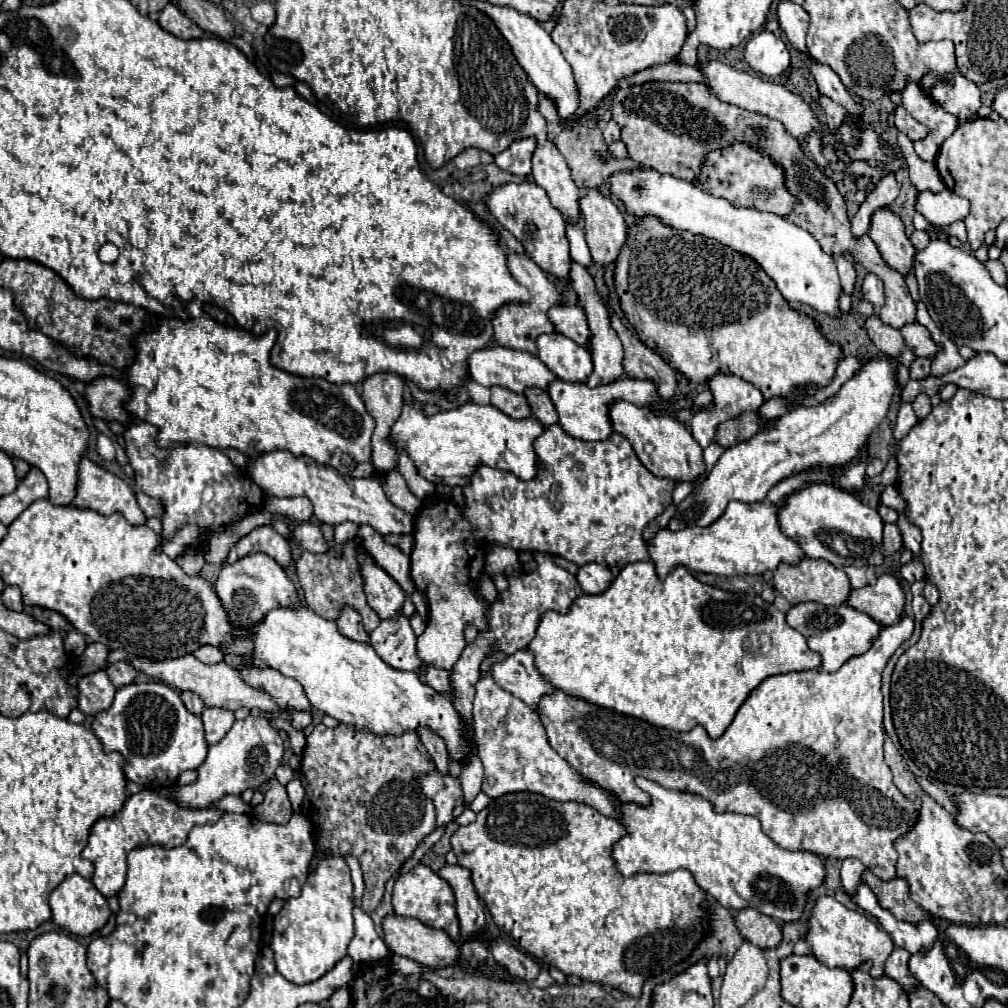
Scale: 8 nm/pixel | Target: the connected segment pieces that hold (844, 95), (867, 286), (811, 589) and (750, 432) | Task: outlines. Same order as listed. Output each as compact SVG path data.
M812 60L812 74L816 78L816 84L818 84L818 90L832 98L836 104L844 106L848 110L848 114L854 114L854 116L862 116L864 112L864 106L860 102L856 102L852 98L852 94L846 90L846 86L840 82L840 78L836 76L836 72L828 70L828 66L820 66L816 60Z
M868 274L864 278L862 292L866 294L866 300L870 300L876 308L884 306L884 300L886 300L886 296L884 296L884 282L876 274Z
M804 558L798 566L788 566L788 564L780 564L774 572L774 590L778 594L782 594L790 604L800 604L806 600L812 602L820 602L826 606L842 606L848 602L848 596L852 592L850 580L844 574L844 570L834 568L830 562L824 560L812 560L812 558Z
M748 410L736 418L730 418L722 424L718 424L714 442L724 448L732 448L736 444L748 442L752 436L770 428L770 424L774 424L774 422L776 422L776 418L762 418L762 414L758 410Z

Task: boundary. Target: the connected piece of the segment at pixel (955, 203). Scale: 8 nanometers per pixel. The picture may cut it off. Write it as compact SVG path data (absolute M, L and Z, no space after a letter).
M944 190L940 194L920 192L916 200L916 210L930 222L948 226L952 222L964 220L970 214L970 202L952 190Z

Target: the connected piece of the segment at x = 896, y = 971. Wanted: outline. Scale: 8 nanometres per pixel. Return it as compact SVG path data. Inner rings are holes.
M896 948L886 962L886 976L892 978L894 982L898 982L906 994L918 988L918 980L914 978L914 974L908 968L908 960L910 960L910 954L906 950Z

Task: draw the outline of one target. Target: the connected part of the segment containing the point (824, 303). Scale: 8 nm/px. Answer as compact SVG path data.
M652 168L618 172L608 180L608 186L612 194L616 194L626 204L630 214L652 214L672 228L714 238L720 244L756 260L762 270L776 282L780 294L788 302L808 304L820 314L840 318L842 284L838 280L834 256L824 252L806 230L788 222L786 218L760 214L758 210L734 208L728 200L714 198L712 194L696 188L692 182L674 178L670 174L660 174Z

